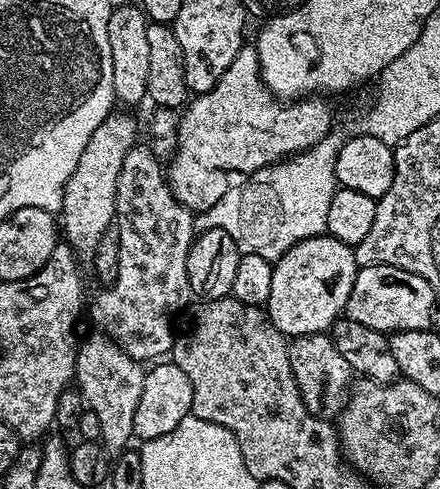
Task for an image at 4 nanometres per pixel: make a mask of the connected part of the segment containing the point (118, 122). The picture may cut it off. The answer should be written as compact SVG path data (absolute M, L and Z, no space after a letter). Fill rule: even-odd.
M112 111L92 131L92 139L84 146L84 155L80 155L80 163L76 163L76 171L72 171L72 179L64 187L64 199L60 210L60 233L65 244L71 245L79 255L93 254L100 243L101 236L115 224L114 208L116 207L116 191L120 179L120 167L124 167L124 155L139 140L138 125L134 122L133 112Z

